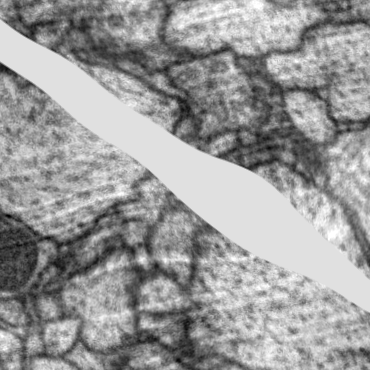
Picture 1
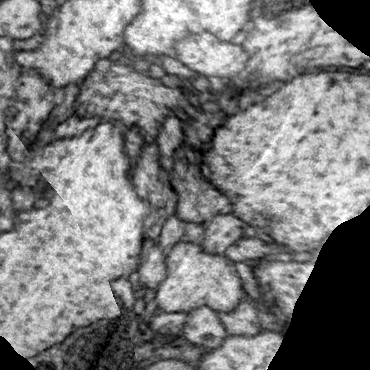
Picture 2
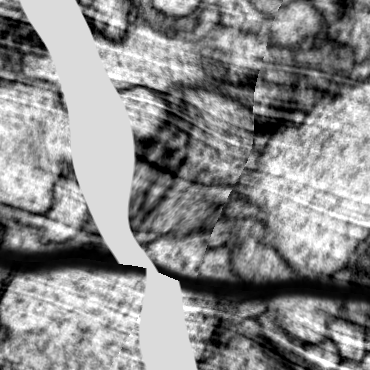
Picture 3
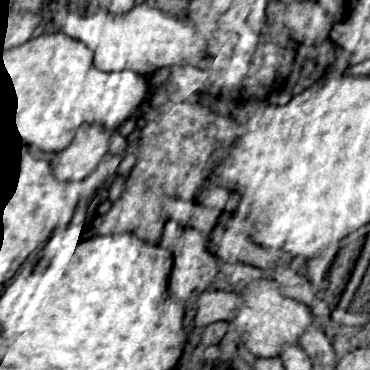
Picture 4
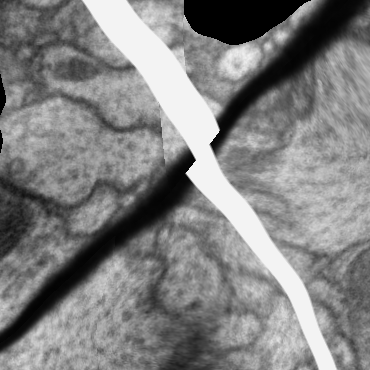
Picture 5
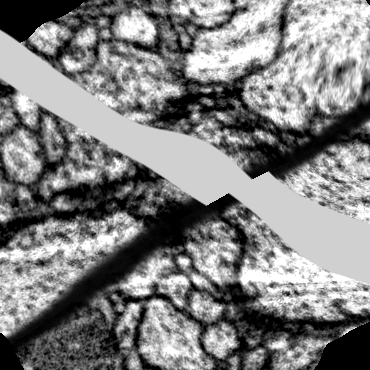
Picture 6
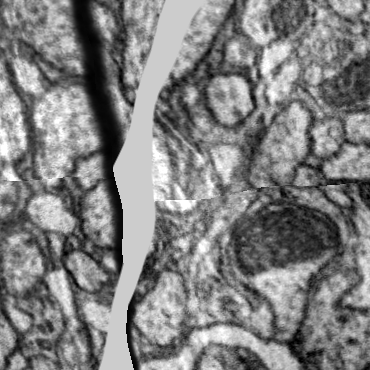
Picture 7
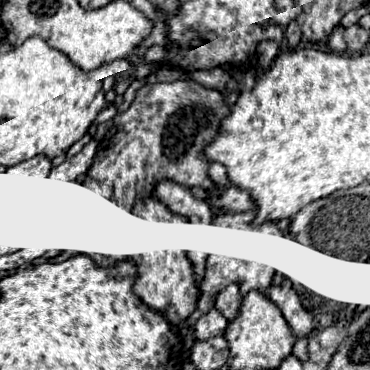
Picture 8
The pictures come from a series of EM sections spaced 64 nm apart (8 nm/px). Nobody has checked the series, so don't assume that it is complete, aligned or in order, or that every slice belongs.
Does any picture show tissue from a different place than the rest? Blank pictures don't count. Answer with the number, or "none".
7

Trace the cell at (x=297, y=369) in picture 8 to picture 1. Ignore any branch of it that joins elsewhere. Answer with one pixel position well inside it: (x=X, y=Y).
(x=49, y=308)

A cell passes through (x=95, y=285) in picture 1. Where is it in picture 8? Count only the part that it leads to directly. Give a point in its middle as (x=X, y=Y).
(x=259, y=338)

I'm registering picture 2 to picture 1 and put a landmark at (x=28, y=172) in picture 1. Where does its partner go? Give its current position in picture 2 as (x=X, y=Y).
(x=75, y=280)

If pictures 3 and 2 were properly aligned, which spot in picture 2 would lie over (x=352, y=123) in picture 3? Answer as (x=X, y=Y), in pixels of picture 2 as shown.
(x=23, y=252)

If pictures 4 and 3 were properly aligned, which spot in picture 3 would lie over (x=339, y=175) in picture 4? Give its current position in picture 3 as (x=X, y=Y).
(x=356, y=184)

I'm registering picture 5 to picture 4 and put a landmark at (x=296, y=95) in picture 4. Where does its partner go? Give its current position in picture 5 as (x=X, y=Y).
(x=312, y=87)

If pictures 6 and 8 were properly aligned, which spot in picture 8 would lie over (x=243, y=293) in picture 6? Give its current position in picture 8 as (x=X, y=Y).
(x=167, y=343)

